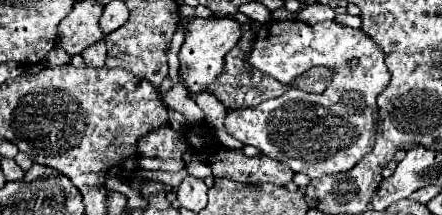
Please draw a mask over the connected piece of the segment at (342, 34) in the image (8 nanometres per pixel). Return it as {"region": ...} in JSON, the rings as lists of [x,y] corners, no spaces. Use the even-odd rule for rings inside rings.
{"region":[[[271,19],[259,27],[253,49],[245,57],[245,69],[259,69],[281,83],[291,83],[297,75],[317,65],[339,69],[323,93],[315,95],[293,87],[285,95],[269,99],[257,107],[227,111],[223,121],[231,137],[257,147],[263,155],[277,159],[291,167],[291,171],[303,173],[311,179],[347,173],[373,149],[377,131],[377,97],[391,79],[383,49],[379,49],[363,29],[351,29],[337,21],[309,25],[297,19]],[[349,59],[359,59],[359,65],[347,69]]]}

